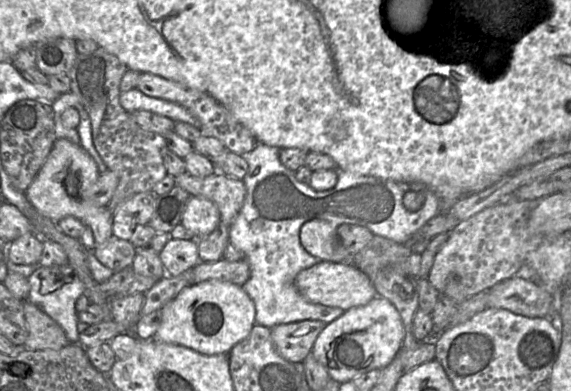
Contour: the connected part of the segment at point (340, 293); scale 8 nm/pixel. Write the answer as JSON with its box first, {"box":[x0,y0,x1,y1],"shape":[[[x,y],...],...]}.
{"box":[295,261,378,311],"shape":[[[320,261],[299,272],[295,278],[297,290],[309,301],[344,311],[368,304],[378,296],[369,276],[352,263]]]}

